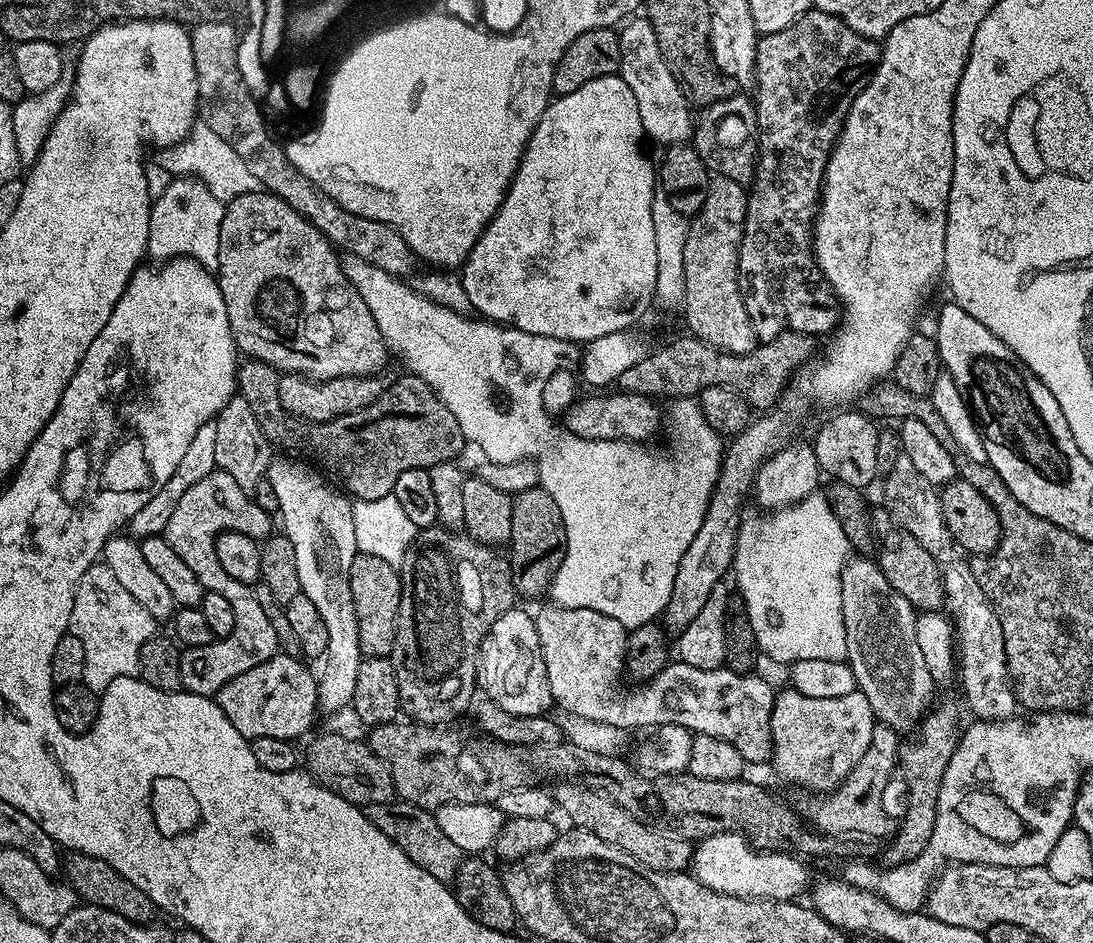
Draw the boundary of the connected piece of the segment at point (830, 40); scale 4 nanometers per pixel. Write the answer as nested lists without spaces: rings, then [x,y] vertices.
[[[809,10],[786,26],[786,30],[763,34],[757,39],[756,175],[747,189],[748,205],[738,254],[740,293],[757,341],[777,338],[786,330],[820,338],[839,325],[842,312],[836,293],[820,273],[812,251],[814,217],[824,187],[828,156],[840,136],[840,127],[844,125],[854,98],[868,85],[868,77],[880,61],[881,51],[877,41],[867,40],[836,16],[819,10]]]

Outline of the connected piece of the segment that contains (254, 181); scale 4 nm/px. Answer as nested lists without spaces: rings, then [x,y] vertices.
[[[197,122],[192,125],[191,144],[192,149],[189,152],[184,149],[184,146],[173,146],[163,153],[163,166],[172,172],[173,177],[199,178],[210,190],[210,194],[214,194],[214,198],[225,202],[238,198],[242,194],[261,191],[262,186],[258,178],[250,174],[250,166],[246,166],[246,162],[242,162],[242,158],[238,158],[235,150],[226,142],[222,142],[222,138],[218,138],[218,134],[214,134],[214,130],[210,130],[208,124]]]

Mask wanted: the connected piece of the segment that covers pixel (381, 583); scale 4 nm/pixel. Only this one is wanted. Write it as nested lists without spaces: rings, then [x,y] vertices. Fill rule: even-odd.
[[[359,553],[350,566],[350,594],[354,598],[354,614],[358,618],[361,653],[365,657],[391,657],[400,605],[400,573],[397,565],[382,562],[382,558],[374,558],[374,554]]]

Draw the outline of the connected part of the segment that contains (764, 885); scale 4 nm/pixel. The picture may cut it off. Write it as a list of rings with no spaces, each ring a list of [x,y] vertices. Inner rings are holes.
[[[727,832],[708,836],[695,845],[690,872],[699,884],[722,894],[747,896],[753,900],[795,901],[810,888],[808,868],[803,862],[792,854],[757,850],[741,833]]]

